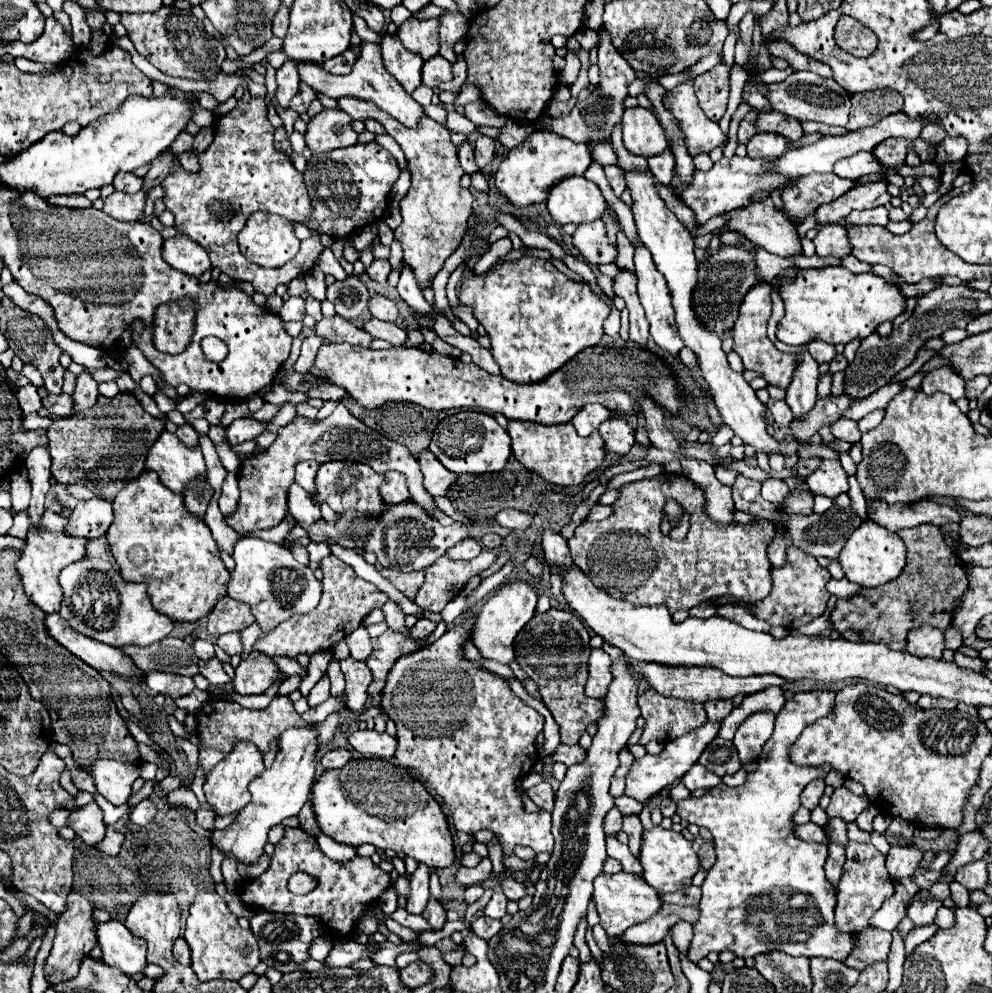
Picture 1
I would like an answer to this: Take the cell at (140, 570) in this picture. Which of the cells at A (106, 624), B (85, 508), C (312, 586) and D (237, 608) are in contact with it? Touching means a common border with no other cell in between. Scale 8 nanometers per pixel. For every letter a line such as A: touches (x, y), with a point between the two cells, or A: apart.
A: touches (148, 596)
B: touches (112, 520)
C: touches (227, 583)
D: touches (216, 604)

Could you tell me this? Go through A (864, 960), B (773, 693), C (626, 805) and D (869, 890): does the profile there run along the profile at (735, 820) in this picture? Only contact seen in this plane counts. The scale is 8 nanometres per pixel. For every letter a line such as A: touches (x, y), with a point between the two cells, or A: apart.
A: touches (851, 948)
B: touches (781, 707)
C: apart
D: touches (834, 920)

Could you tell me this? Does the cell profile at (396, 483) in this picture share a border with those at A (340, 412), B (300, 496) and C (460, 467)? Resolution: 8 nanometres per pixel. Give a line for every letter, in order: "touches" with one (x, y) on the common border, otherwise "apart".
A: touches (405, 480)
B: apart
C: apart

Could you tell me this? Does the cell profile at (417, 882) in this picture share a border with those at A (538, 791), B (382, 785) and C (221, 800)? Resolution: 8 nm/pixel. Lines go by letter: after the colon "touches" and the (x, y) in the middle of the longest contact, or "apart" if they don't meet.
A: apart
B: touches (426, 865)
C: apart

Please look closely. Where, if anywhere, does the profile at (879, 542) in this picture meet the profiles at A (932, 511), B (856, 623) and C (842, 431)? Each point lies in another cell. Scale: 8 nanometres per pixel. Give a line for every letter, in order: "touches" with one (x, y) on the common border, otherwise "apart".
A: touches (882, 526)
B: touches (902, 568)
C: apart

